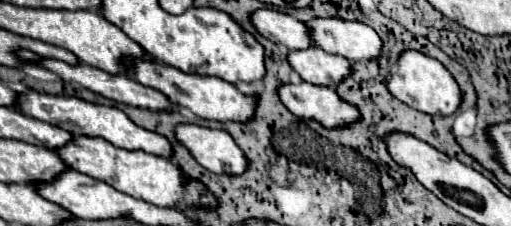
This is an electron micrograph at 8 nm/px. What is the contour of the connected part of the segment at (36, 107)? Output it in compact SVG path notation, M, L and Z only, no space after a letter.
M29 92L29 94L21 94L19 96L19 104L17 110L33 116L37 120L43 120L47 124L59 126L67 132L71 132L73 136L99 136L107 142L111 142L117 148L125 148L125 150L143 150L155 156L163 156L163 158L173 158L173 148L171 142L157 134L157 132L149 132L145 128L139 128L137 124L133 124L129 120L129 116L125 112L121 112L119 108L109 108L109 106L99 106L99 104L91 104L79 98L67 98L67 96L49 96L49 94L37 94L37 92Z

